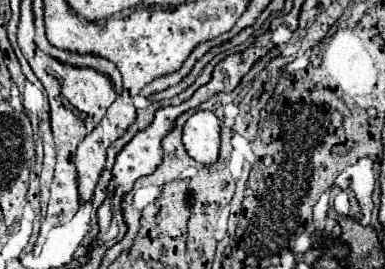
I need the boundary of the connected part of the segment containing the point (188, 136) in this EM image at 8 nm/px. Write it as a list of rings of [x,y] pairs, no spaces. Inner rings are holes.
[[[195,112],[181,130],[181,140],[187,154],[201,164],[217,162],[219,130],[219,118],[213,112]]]

